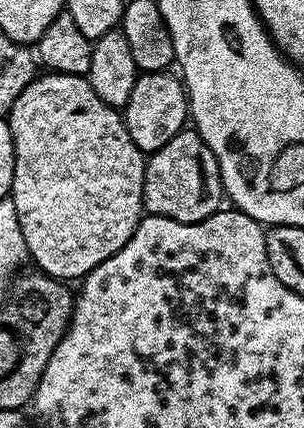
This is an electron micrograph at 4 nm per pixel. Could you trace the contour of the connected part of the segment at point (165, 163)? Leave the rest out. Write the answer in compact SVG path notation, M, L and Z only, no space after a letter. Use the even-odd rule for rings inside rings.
M183 130L160 146L160 150L149 153L144 174L144 194L142 195L142 207L149 215L172 218L176 222L195 224L204 218L208 218L213 212L219 211L224 204L222 179L220 178L220 166L208 150L208 146L200 139L198 133L193 130Z

